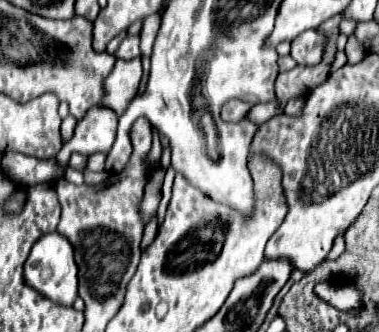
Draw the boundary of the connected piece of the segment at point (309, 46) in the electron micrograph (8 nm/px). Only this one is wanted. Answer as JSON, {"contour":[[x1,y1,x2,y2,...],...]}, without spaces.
{"contour":[[305,31,291,43,291,57,299,65,317,65,323,57,325,37,319,31]]}

